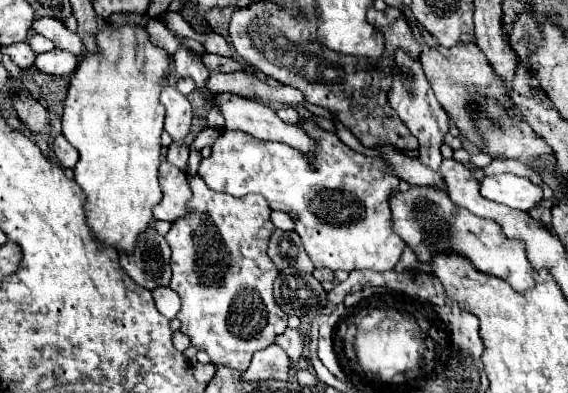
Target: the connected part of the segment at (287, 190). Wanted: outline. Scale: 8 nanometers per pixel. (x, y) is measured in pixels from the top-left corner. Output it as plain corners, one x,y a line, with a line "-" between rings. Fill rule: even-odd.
299,121
299,127
305,129
309,137
317,143
313,153
301,153
283,143
265,143
245,135
241,131
225,129
223,135
213,143
213,153
201,161
199,175
213,191
223,191
233,197
243,197
249,193
259,193
269,201
271,209
293,209
299,213
297,235
303,241
303,247
313,261
313,265
329,267
333,271
345,269
373,269
373,271
391,271
405,243
399,235
393,233
389,195
399,187
399,179
383,171
383,163
379,157
367,157
353,149
349,149
333,131
325,131
317,127
313,121

